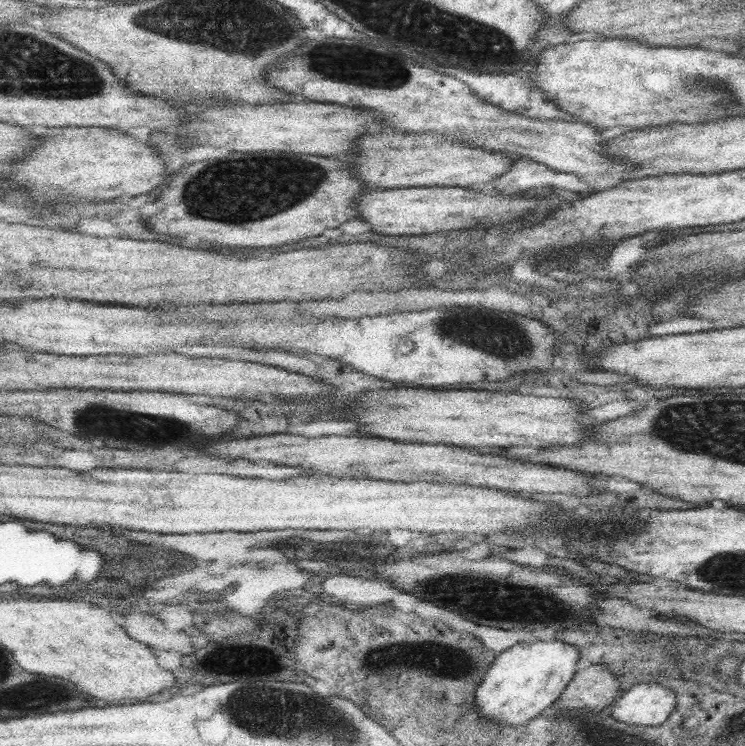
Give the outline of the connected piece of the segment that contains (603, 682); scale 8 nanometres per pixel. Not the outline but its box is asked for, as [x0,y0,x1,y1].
[551,665,619,712]

